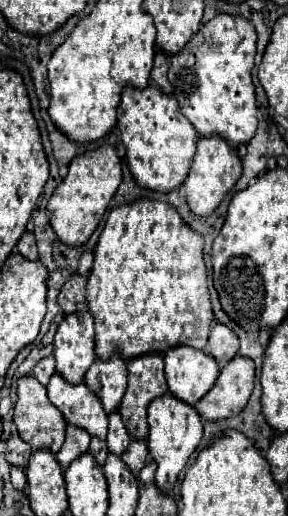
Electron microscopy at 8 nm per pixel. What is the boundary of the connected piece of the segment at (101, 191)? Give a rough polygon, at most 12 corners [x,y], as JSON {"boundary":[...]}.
{"boundary":[[114,146],[78,154],[48,200],[50,224],[84,244],[122,182]]}

